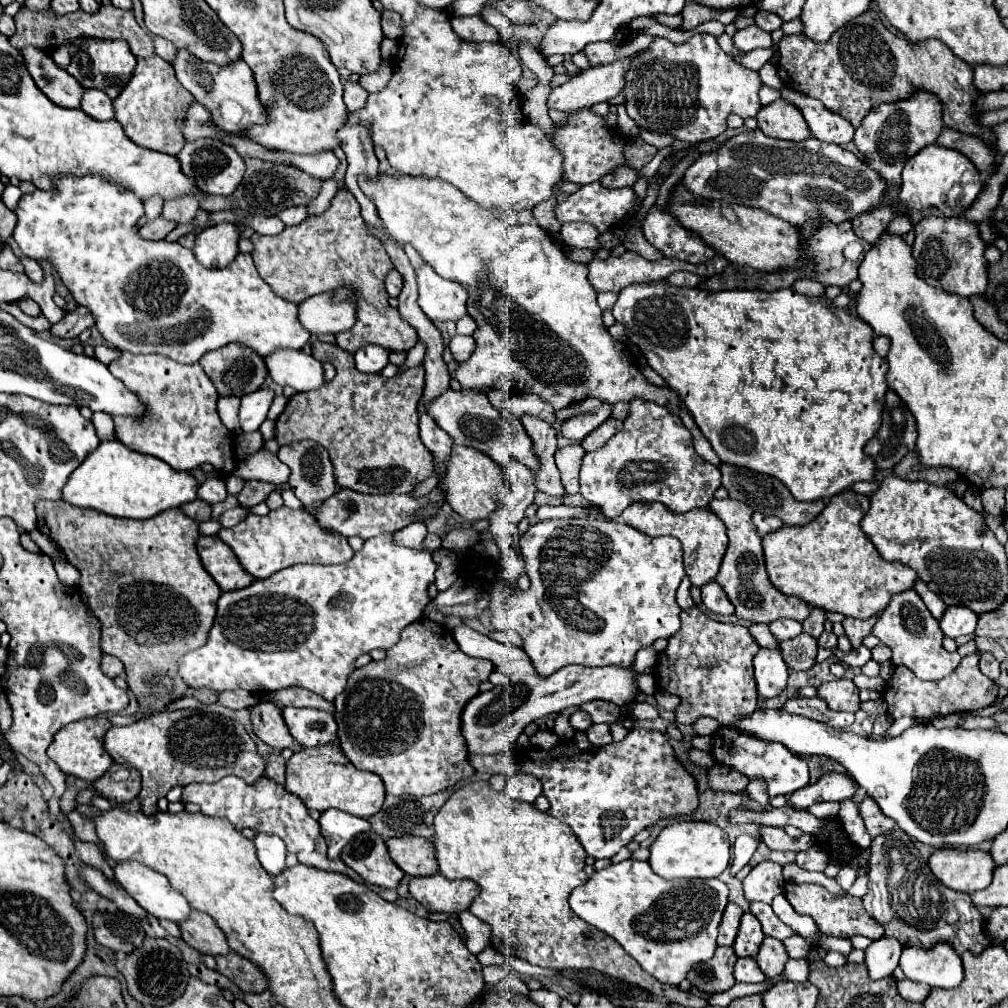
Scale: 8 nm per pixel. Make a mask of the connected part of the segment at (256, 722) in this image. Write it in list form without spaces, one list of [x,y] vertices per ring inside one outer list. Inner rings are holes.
[[[257,703],[251,709],[251,721],[255,735],[273,749],[301,749],[301,745],[291,737],[281,715],[281,707],[273,703]]]

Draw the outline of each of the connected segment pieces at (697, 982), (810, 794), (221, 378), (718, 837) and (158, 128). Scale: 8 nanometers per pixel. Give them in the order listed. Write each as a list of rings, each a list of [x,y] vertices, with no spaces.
[[[717,947],[715,955],[705,961],[697,963],[689,973],[689,983],[703,995],[715,995],[731,989],[735,985],[733,979],[733,965],[737,961],[737,955],[731,947]]]
[[[827,773],[817,783],[807,785],[789,797],[789,803],[795,809],[807,809],[819,801],[845,801],[853,799],[857,793],[857,783],[847,773]]]
[[[229,343],[201,357],[201,367],[217,387],[219,395],[243,397],[257,391],[265,377],[265,361],[241,343]]]
[[[675,821],[661,829],[651,845],[649,865],[665,879],[711,879],[719,877],[731,863],[731,843],[725,831],[707,821]]]
[[[159,55],[147,59],[139,57],[131,81],[113,101],[115,119],[123,125],[125,135],[141,147],[157,149],[167,155],[177,155],[185,145],[183,119],[191,103],[195,103],[193,95],[183,85],[179,85],[171,63]]]

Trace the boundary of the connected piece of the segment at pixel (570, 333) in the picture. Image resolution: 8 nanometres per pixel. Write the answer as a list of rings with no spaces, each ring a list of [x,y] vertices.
[[[379,175],[379,179],[367,179],[367,177],[361,177],[361,189],[365,191],[365,195],[377,205],[377,213],[379,217],[383,219],[387,231],[403,245],[403,243],[411,243],[419,255],[443,277],[443,279],[451,279],[451,281],[457,281],[461,283],[467,293],[469,293],[469,299],[467,299],[467,313],[477,321],[479,329],[477,333],[473,333],[473,339],[477,343],[477,349],[473,353],[473,357],[465,363],[461,363],[457,367],[457,371],[453,373],[453,379],[457,379],[461,383],[461,387],[465,389],[471,389],[471,387],[477,387],[477,389],[493,389],[493,387],[499,387],[499,389],[507,389],[507,377],[509,381],[513,381],[513,385],[521,391],[521,393],[537,393],[541,395],[545,401],[549,401],[551,405],[555,405],[555,409],[563,409],[575,401],[583,401],[587,397],[597,397],[601,401],[607,401],[607,403],[617,403],[617,401],[631,401],[631,399],[645,399],[645,401],[655,401],[657,405],[667,405],[667,407],[679,407],[681,405],[681,399],[667,387],[655,387],[651,385],[643,373],[639,371],[633,355],[629,349],[625,349],[623,343],[619,341],[613,341],[613,337],[609,335],[609,331],[603,327],[603,321],[601,321],[601,309],[597,305],[597,293],[593,293],[593,287],[589,285],[587,281],[587,265],[583,263],[575,263],[571,261],[567,255],[565,255],[565,249],[555,243],[551,239],[551,235],[541,229],[533,217],[531,211],[509,211],[507,217],[501,217],[493,211],[487,211],[483,207],[479,207],[475,201],[471,201],[469,197],[465,197],[459,189],[455,189],[453,185],[445,183],[445,181],[433,181],[433,179],[425,179],[425,177],[389,177],[389,175]]]

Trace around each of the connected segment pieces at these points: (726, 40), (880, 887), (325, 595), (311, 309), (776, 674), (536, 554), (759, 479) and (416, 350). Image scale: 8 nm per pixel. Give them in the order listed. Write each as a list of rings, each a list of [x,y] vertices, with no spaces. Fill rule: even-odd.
[[[723,33],[721,37],[717,37],[717,41],[719,41],[721,49],[723,49],[727,55],[731,55],[731,57],[743,57],[743,55],[745,55],[741,49],[737,49],[737,47],[733,45],[733,39],[731,39],[727,33]]]
[[[891,829],[889,833],[875,837],[869,851],[869,891],[863,897],[863,907],[879,925],[883,925],[885,937],[895,937],[903,947],[921,949],[949,943],[957,955],[963,955],[965,951],[981,953],[989,945],[983,935],[983,915],[977,907],[969,903],[969,913],[957,909],[955,903],[965,899],[963,893],[947,889],[933,877],[927,861],[901,829]]]
[[[381,533],[377,537],[371,537],[363,543],[363,549],[357,551],[353,555],[353,559],[349,563],[343,565],[293,565],[289,569],[277,571],[273,577],[267,579],[259,579],[255,583],[251,583],[245,589],[239,591],[229,591],[223,593],[217,601],[217,615],[215,615],[215,623],[209,631],[207,643],[195,651],[189,651],[187,655],[183,655],[179,659],[179,675],[181,679],[191,687],[191,689],[211,689],[215,693],[223,693],[223,691],[235,691],[235,689],[245,689],[249,693],[273,693],[277,689],[289,689],[289,687],[303,687],[309,689],[317,695],[321,695],[327,701],[333,701],[335,695],[339,695],[345,689],[347,683],[347,675],[353,671],[353,661],[363,655],[369,653],[371,649],[391,649],[397,641],[399,641],[399,631],[403,627],[407,627],[409,623],[417,621],[423,615],[425,605],[431,601],[429,599],[429,585],[435,581],[435,561],[433,561],[433,553],[441,549],[441,537],[437,533],[429,533],[423,541],[425,549],[409,549],[403,545],[397,545],[393,541],[393,533]]]
[[[339,289],[313,295],[299,305],[299,323],[311,335],[337,335],[355,323],[353,291]]]
[[[761,647],[753,657],[755,667],[755,681],[761,697],[775,697],[787,685],[787,665],[781,657],[779,649],[765,649]]]
[[[581,517],[581,519],[549,519],[549,521],[539,521],[535,525],[531,525],[527,529],[527,533],[521,535],[521,555],[525,561],[525,571],[531,579],[531,587],[527,591],[523,591],[518,587],[509,587],[507,583],[503,583],[499,576],[501,570],[497,567],[497,573],[493,575],[491,585],[491,603],[489,609],[493,611],[493,627],[499,631],[515,631],[521,635],[523,639],[523,647],[527,651],[527,655],[531,657],[537,673],[549,675],[553,671],[557,671],[559,667],[565,667],[569,663],[579,663],[585,667],[605,667],[605,665],[615,665],[615,667],[631,667],[635,653],[643,647],[651,647],[655,639],[669,639],[679,631],[679,613],[681,607],[677,605],[675,599],[675,591],[681,583],[681,579],[685,577],[685,569],[683,569],[683,549],[681,543],[675,537],[647,537],[641,531],[633,529],[631,525],[625,523],[617,523],[611,519],[591,519],[591,517]]]
[[[719,465],[721,469],[721,485],[729,491],[729,497],[731,499],[737,499],[737,501],[743,501],[745,505],[749,505],[753,511],[759,511],[763,515],[775,515],[779,517],[785,525],[795,525],[795,527],[801,527],[801,525],[807,525],[811,523],[823,509],[825,509],[825,503],[823,501],[813,501],[813,503],[801,503],[801,501],[795,501],[791,491],[781,483],[777,481],[775,477],[769,477],[769,475],[761,475],[761,473],[753,473],[749,469],[737,469],[733,465]]]
[[[417,342],[415,347],[411,348],[407,352],[406,361],[401,367],[399,367],[398,374],[401,373],[401,371],[408,369],[409,367],[421,365],[425,357],[425,353],[426,353],[425,345],[423,345],[423,343],[421,342]]]

